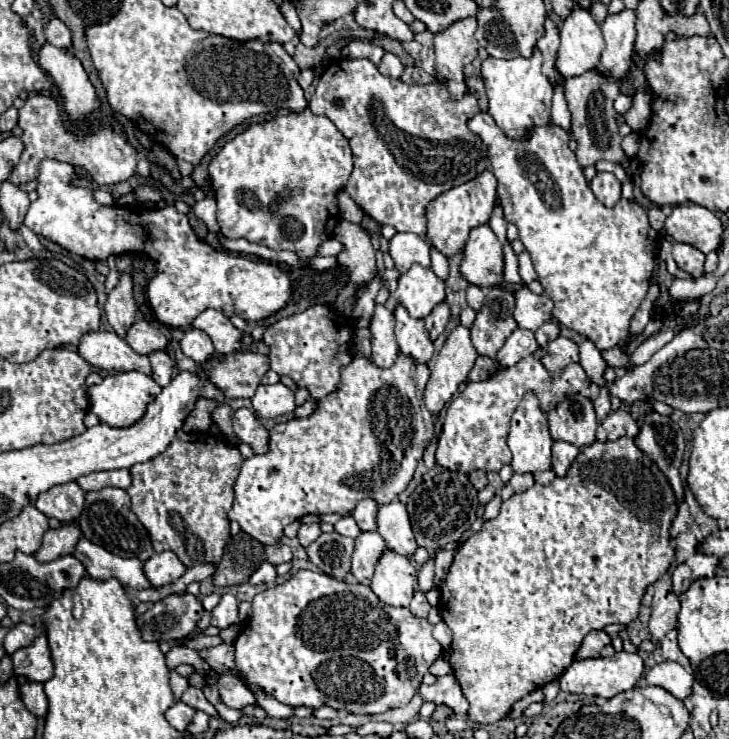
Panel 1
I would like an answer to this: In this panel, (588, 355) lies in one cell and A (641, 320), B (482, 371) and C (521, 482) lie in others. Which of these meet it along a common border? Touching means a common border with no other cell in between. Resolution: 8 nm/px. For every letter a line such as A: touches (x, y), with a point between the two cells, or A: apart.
A: apart
B: apart
C: apart

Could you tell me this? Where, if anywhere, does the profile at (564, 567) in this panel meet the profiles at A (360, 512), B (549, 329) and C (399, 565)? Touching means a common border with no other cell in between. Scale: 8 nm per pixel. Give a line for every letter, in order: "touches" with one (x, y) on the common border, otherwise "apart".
A: apart
B: apart
C: apart

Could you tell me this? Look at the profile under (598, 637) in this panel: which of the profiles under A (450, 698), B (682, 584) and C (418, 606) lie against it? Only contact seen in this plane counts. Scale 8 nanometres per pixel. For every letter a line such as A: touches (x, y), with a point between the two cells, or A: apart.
A: apart
B: apart
C: apart

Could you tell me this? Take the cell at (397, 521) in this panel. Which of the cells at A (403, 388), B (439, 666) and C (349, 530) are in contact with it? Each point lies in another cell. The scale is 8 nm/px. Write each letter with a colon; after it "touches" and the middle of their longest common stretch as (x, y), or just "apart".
A: touches (388, 503)
B: apart
C: apart

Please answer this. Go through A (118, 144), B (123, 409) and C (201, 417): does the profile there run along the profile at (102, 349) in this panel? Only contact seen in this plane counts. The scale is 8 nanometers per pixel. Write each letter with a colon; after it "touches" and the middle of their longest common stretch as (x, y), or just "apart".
A: apart
B: touches (134, 370)
C: apart

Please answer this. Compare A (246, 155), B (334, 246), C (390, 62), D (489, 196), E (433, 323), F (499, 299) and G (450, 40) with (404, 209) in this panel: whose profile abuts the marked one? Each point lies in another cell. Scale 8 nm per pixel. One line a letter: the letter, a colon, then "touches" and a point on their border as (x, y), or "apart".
A: touches (342, 134)
B: apart
C: touches (387, 75)
D: touches (446, 191)
E: apart
F: apart
G: touches (449, 94)

